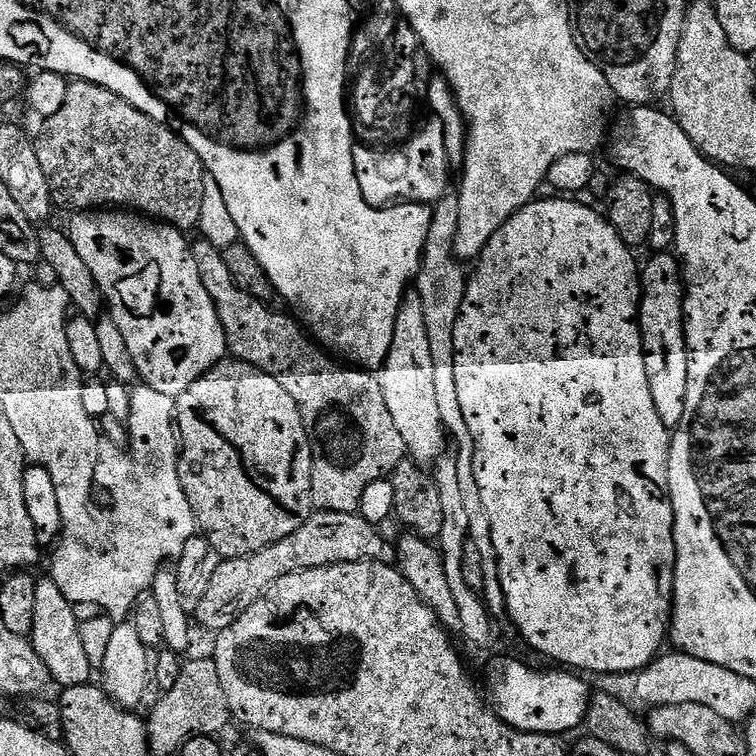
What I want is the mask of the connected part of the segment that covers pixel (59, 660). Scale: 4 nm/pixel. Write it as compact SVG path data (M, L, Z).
M51 578L37 579L38 594L34 594L34 618L30 639L34 650L42 658L53 681L60 683L61 689L87 684L93 679L94 667L89 656L82 623L75 617L73 605L62 594L62 590Z

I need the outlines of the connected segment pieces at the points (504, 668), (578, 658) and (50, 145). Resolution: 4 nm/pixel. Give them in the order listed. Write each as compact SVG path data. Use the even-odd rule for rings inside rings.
M496 656L492 661L488 664L488 692L486 688L486 696L490 701L490 707L493 712L496 713L496 717L501 720L502 723L508 724L511 728L517 728L520 732L541 732L542 734L546 734L547 736L551 736L553 734L565 734L564 732L572 732L576 727L581 723L582 725L588 719L588 703L591 702L593 698L593 693L591 691L588 692L588 684L583 675L577 674L572 670L565 670L560 666L548 666L552 668L544 669L544 668L531 668L528 664L523 664L522 661L519 660L516 656Z
M537 198L537 199L535 199L535 200L533 200L533 201L532 201L532 203L531 203L531 204L528 204L528 205L527 205L527 206L525 206L525 208L523 208L523 209L522 209L522 210L518 210L518 211L517 211L517 212L515 212L515 214L513 214L513 215L512 215L512 217L511 217L511 218L509 218L509 219L508 219L508 220L507 220L507 222L505 222L505 224L504 224L504 225L503 225L503 226L502 226L502 227L500 227L500 229L499 229L499 230L498 230L498 234L494 234L494 238L490 238L490 242L489 242L489 243L488 243L488 245L486 245L486 246L485 246L485 248L484 248L484 249L483 249L483 250L482 250L482 254L481 254L481 255L480 255L480 256L479 256L479 258L478 258L478 259L477 259L477 260L476 260L476 261L475 261L475 264L474 264L474 267L476 267L476 273L475 273L475 272L474 272L474 271L473 271L473 272L472 272L472 273L471 273L471 276L470 276L470 279L469 279L469 281L468 281L468 289L467 289L467 290L466 290L466 298L465 298L465 299L464 299L464 301L463 301L463 302L462 302L462 310L461 310L461 311L460 311L460 313L459 313L459 314L458 314L458 326L454 326L454 378L455 378L455 380L457 380L457 381L458 381L458 402L462 402L462 418L466 418L466 426L467 426L467 427L468 427L468 429L469 429L469 430L470 430L470 434L471 434L471 435L472 435L472 441L474 441L474 443L476 443L476 459L475 459L475 461L474 461L474 463L475 463L475 466L476 466L476 481L477 481L477 482L478 482L478 490L479 490L479 491L480 491L480 493L481 493L481 494L482 494L482 506L486 506L486 514L490 514L490 526L491 526L491 527L492 527L492 541L493 541L493 542L494 542L494 548L495 548L495 550L497 550L497 562L498 562L498 564L499 564L499 565L500 565L500 577L499 577L499 578L500 578L500 580L501 580L501 584L502 584L502 585L503 585L503 586L504 586L504 592L505 592L505 600L506 600L506 602L507 602L507 613L506 613L506 616L507 616L507 619L509 619L509 618L510 618L510 619L512 619L512 624L513 624L513 626L514 626L514 627L516 627L516 628L517 628L517 630L518 630L518 631L520 631L520 634L521 634L521 636L522 636L522 637L523 637L523 638L524 638L524 639L525 639L525 640L526 640L526 641L527 641L527 642L528 642L528 644L529 644L529 646L530 646L530 647L532 647L532 648L534 648L534 649L535 649L535 650L536 650L536 651L538 651L538 652L541 652L541 654L542 654L542 655L544 655L544 656L549 656L549 658L550 658L550 659L552 659L552 660L549 660L549 661L552 661L552 662L555 662L555 663L556 663L556 664L557 664L557 665L560 665L560 666L569 666L569 667L570 667L570 668L571 668L571 669L574 669L574 670L581 670L581 671L582 671L582 672L583 672L583 673L586 673L586 674L589 674L589 673L588 673L588 672L629 672L629 674L635 674L635 673L637 673L637 672L639 672L639 671L640 671L640 669L641 669L641 668L646 668L646 667L648 667L648 665L649 665L649 664L651 664L651 663L652 663L652 661L653 661L653 660L655 660L655 659L656 659L656 657L657 657L657 656L659 656L659 655L661 655L661 652L662 652L662 649L663 649L663 648L660 648L660 647L662 647L662 646L663 646L663 644L666 644L666 641L667 641L667 640L668 640L668 639L669 639L669 636L670 636L670 629L671 629L671 626L672 626L672 591L673 591L673 590L675 590L675 589L676 589L676 543L675 543L675 542L674 542L674 510L673 510L673 509L672 509L672 500L671 500L671 499L670 499L670 497L668 497L668 463L669 463L669 462L670 462L670 450L671 450L671 449L672 449L672 432L671 432L671 431L670 431L670 430L669 430L669 428L667 428L667 426L666 426L666 425L664 425L664 423L663 423L663 422L662 422L662 418L660 418L660 417L659 417L659 416L658 416L658 406L656 406L656 405L655 405L655 404L654 404L654 394L652 394L652 393L651 393L651 392L650 392L650 378L649 378L649 377L648 377L648 375L647 375L647 374L646 374L646 356L645 356L645 354L644 354L644 339L643 339L643 338L642 338L642 334L641 334L641 333L640 333L640 322L639 322L639 319L640 319L640 298L641 298L641 295L642 295L642 268L641 268L641 265L640 265L640 264L639 264L639 263L638 263L638 264L637 264L637 265L636 265L636 260L635 260L635 258L634 258L634 257L632 257L632 252L633 252L633 249L632 249L632 248L631 248L631 247L630 247L630 245L629 245L629 244L628 244L628 243L627 243L627 242L625 242L625 240L623 240L623 238L622 238L622 237L620 237L620 231L618 231L618 230L617 230L617 228L616 228L616 227L615 227L615 226L613 226L613 224L612 224L612 221L611 221L611 220L609 220L609 219L608 219L608 217L607 217L607 215L605 215L605 213L604 213L604 212L603 212L603 211L601 211L601 209L600 209L600 208L599 208L599 207L594 207L594 208L591 208L591 207L590 207L590 206L584 206L584 205L582 205L582 203L580 203L580 202L578 202L578 201L577 201L577 200L575 200L575 199L574 199L574 198L556 198L556 199L560 199L560 200L543 200L543 198Z
M73 79L68 85L66 102L63 104L62 110L58 110L58 114L47 117L43 124L44 133L41 134L40 140L38 136L35 141L38 160L42 162L42 170L46 170L46 178L50 182L53 193L59 199L61 196L70 207L76 208L72 210L96 210L101 206L123 206L128 210L139 210L145 217L155 218L157 221L171 224L181 230L195 229L199 225L202 218L202 206L206 189L206 182L204 182L204 180L206 181L206 169L202 158L198 158L196 151L185 142L175 127L169 126L165 121L156 120L154 117L148 116L142 109L136 108L130 101L115 93L114 90L106 85L77 79Z

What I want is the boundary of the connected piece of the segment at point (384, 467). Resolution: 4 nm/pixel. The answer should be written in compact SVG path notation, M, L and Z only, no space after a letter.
M205 238L198 239L196 244L191 245L192 253L198 262L198 268L202 274L202 280L206 286L220 315L221 322L224 323L224 336L228 339L228 352L237 360L244 360L247 364L252 364L255 368L261 368L263 372L269 372L275 380L289 392L300 404L300 412L303 414L305 421L310 422L310 435L314 441L314 455L312 458L312 503L317 509L326 512L355 512L359 513L360 503L362 502L362 494L366 494L366 486L370 486L370 482L375 480L383 480L391 477L392 471L395 470L406 458L406 449L402 442L402 433L398 431L398 426L394 423L394 417L390 415L390 410L386 406L386 394L382 394L382 386L380 385L379 375L373 374L368 370L361 370L356 366L347 366L343 368L339 364L339 359L333 358L305 329L302 327L299 319L291 320L284 312L275 312L268 304L263 304L256 296L251 296L247 287L241 286L235 278L230 274L230 270L226 266L221 249L211 244L210 240Z

